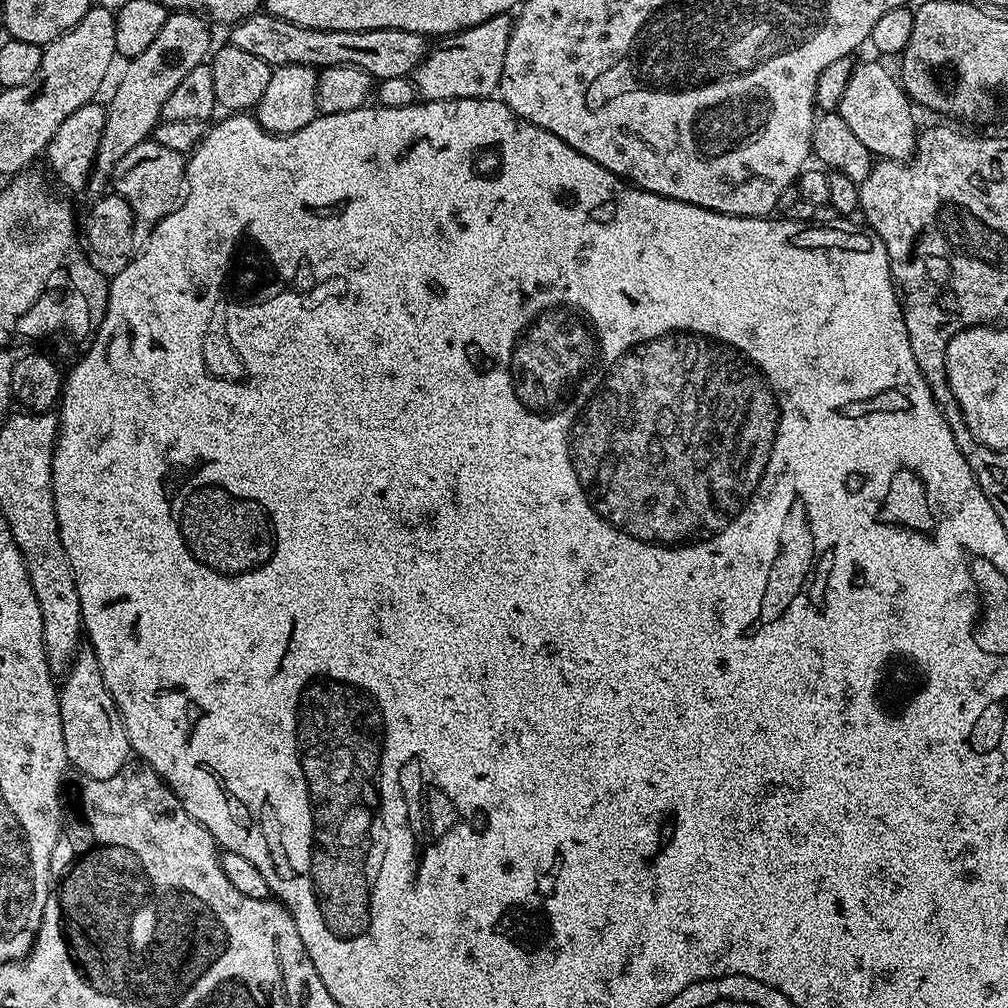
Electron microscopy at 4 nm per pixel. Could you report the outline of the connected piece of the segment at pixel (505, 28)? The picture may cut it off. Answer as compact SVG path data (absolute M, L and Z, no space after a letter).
M511 15L495 16L477 28L466 28L437 43L440 45L437 48L435 45L415 70L417 93L425 101L491 97L500 87L502 62L506 62L506 46L510 42L513 23Z

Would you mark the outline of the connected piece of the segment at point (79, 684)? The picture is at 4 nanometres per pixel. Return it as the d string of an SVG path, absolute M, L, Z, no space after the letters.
M84 646L77 651L68 673L62 677L59 685L60 713L62 714L62 734L66 742L66 754L69 765L81 776L90 778L114 778L118 770L122 770L128 763L130 749L128 746L128 735L124 729L124 723L120 712L116 709L114 698L110 690L106 690L102 678L102 666L98 666L98 658L92 653L91 647Z

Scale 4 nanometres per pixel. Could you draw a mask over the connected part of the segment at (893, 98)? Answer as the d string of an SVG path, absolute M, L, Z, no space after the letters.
M857 63L852 69L850 83L842 94L838 109L840 116L850 126L851 132L861 140L862 146L880 160L907 162L916 155L916 116L914 105L908 98L899 79L880 64Z

